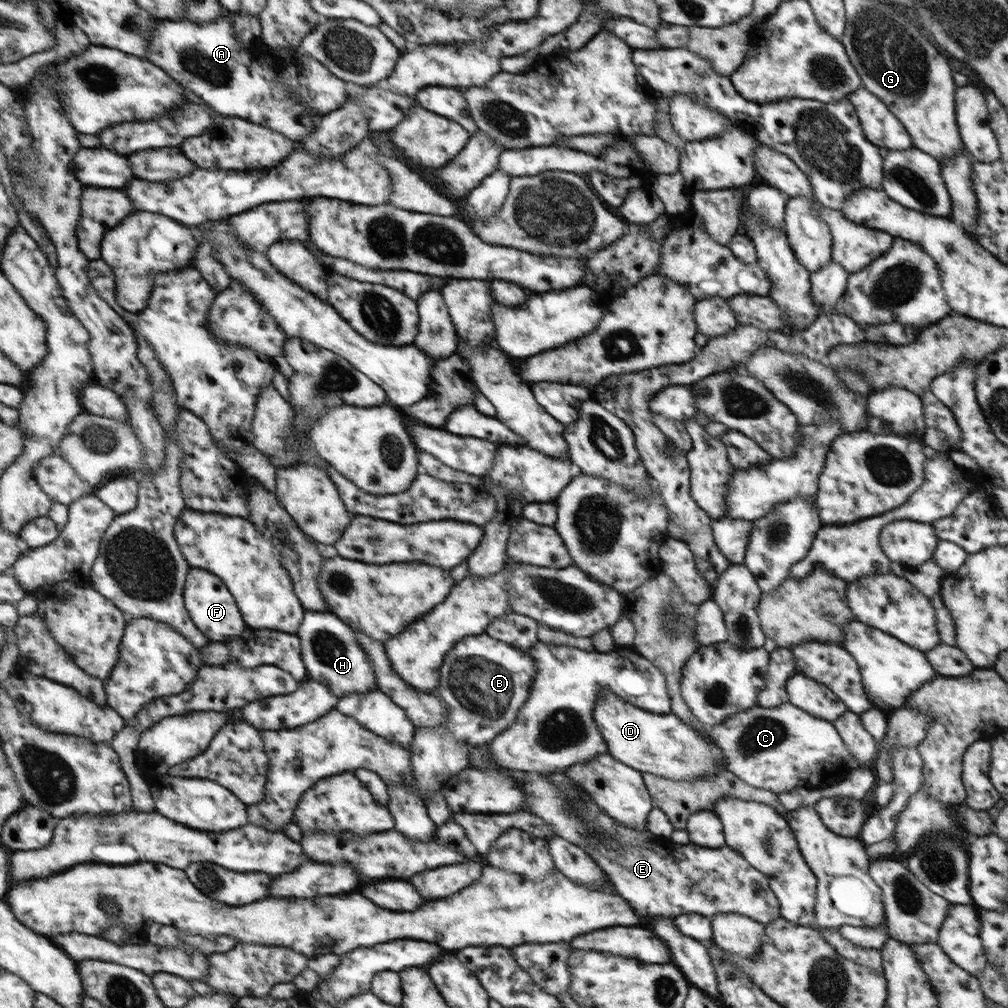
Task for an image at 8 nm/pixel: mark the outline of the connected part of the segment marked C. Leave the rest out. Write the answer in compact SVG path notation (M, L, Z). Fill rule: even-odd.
M789 700L779 705L774 708L755 706L710 728L708 735L723 750L725 768L732 774L754 788L782 794L800 787L820 788L834 784L845 779L849 771L859 767L856 757L844 744L834 723L812 716Z

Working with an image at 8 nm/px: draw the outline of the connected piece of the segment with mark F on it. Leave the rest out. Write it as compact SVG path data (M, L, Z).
M192 568L188 575L185 599L198 628L203 630L212 641L226 643L228 639L235 636L251 634L250 626L244 618L235 593L228 588L227 581L215 573L209 572L207 569Z

